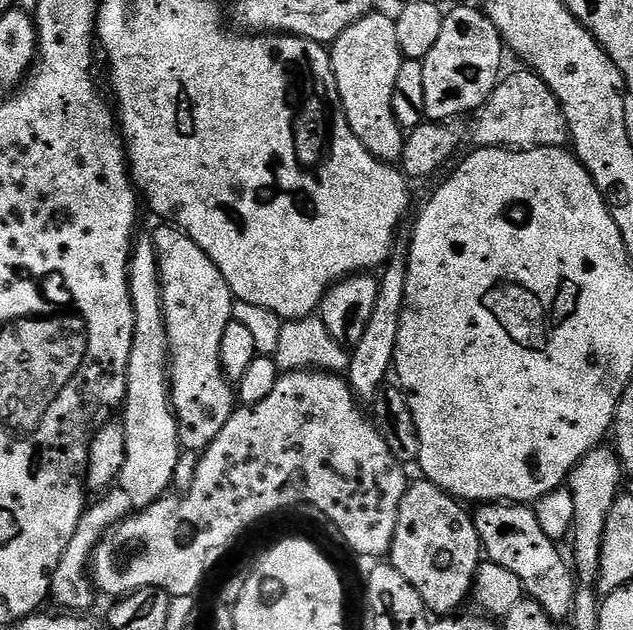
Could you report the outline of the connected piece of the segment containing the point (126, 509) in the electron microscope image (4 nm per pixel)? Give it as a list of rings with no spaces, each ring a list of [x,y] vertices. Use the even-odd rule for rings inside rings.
[[[120,486],[103,491],[98,501],[91,503],[80,518],[80,526],[76,534],[72,534],[72,542],[68,542],[68,550],[60,558],[60,566],[56,566],[50,582],[50,595],[53,603],[58,603],[59,609],[70,614],[86,614],[94,604],[96,584],[92,579],[92,557],[108,534],[111,526],[127,519],[135,511],[132,498],[124,494]],[[110,524],[110,525],[109,525]],[[107,527],[107,528],[106,528]]]

